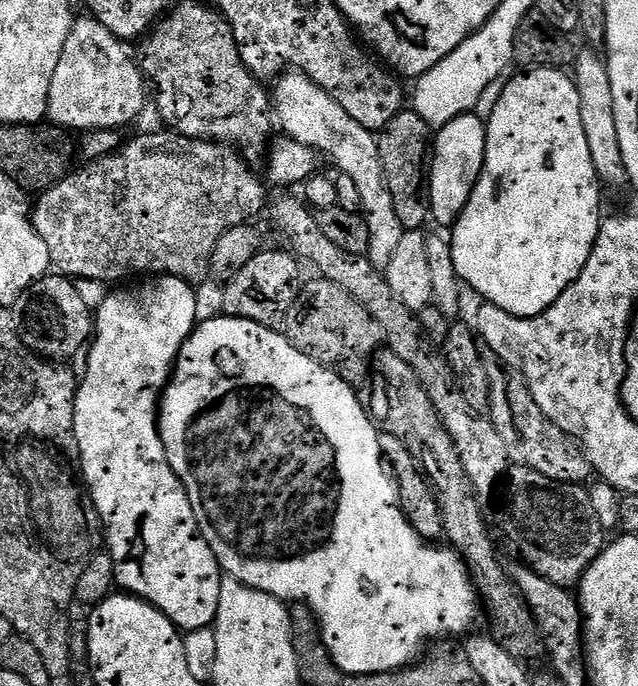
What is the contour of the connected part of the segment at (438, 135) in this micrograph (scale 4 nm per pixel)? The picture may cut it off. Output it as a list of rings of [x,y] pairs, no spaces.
[[[476,114],[459,116],[454,122],[446,122],[435,133],[432,145],[432,173],[428,175],[430,186],[430,216],[437,220],[445,230],[451,229],[456,219],[466,210],[466,202],[470,202],[470,194],[482,174],[482,166],[486,158],[486,134],[488,125]]]

